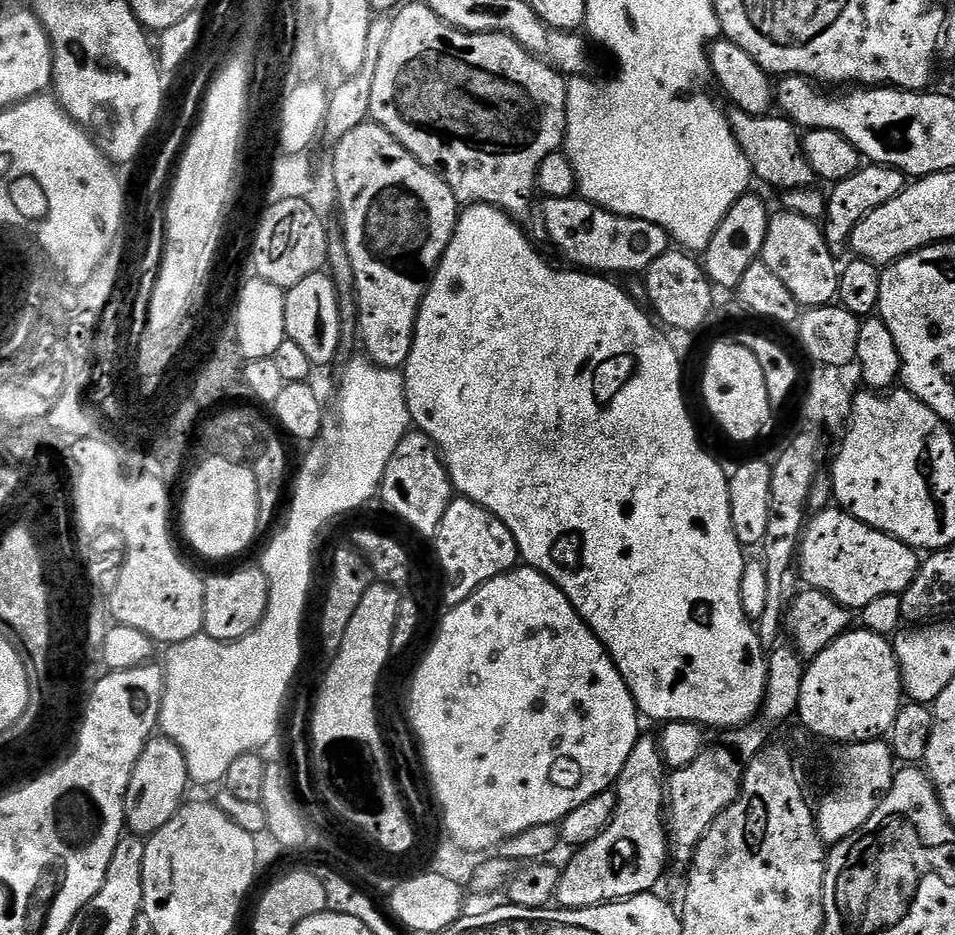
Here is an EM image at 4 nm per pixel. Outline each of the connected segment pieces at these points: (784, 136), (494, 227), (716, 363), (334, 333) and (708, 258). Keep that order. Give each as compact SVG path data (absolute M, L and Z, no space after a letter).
M733 107L728 112L728 121L757 181L761 180L762 183L769 184L772 188L782 188L781 190L811 189L817 183L816 172L804 153L801 129L791 120L780 114L746 114L741 108Z
M469 204L459 213L456 229L450 238L450 246L446 246L446 254L440 260L436 273L432 275L432 280L428 283L428 289L424 295L424 301L418 310L414 346L410 350L410 358L402 369L406 402L408 403L408 413L412 416L412 424L436 443L440 455L444 457L444 462L448 465L448 477L452 479L453 489L463 499L472 500L490 514L498 517L508 527L510 534L514 534L520 547L521 561L529 568L537 568L546 578L553 580L558 586L558 590L562 590L562 594L566 594L566 598L570 598L574 610L584 619L586 626L593 634L600 639L602 646L612 657L614 666L618 666L618 670L628 684L630 694L641 713L680 712L676 714L688 714L684 712L696 712L704 704L704 680L708 680L709 725L707 724L707 727L709 729L711 729L710 727L728 728L727 730L743 728L764 706L764 696L768 685L768 656L766 655L766 645L760 641L759 631L754 627L753 621L749 620L746 610L742 610L742 574L746 563L746 555L744 556L746 548L734 534L732 515L730 514L730 490L728 489L730 476L727 471L724 473L723 466L700 445L700 436L696 433L695 426L692 425L692 416L688 413L687 402L684 401L684 384L680 381L680 356L676 353L675 346L663 336L665 333L658 327L657 321L641 305L637 304L625 289L623 292L612 281L615 279L605 278L600 274L589 274L584 270L563 272L560 268L551 268L532 249L532 244L524 237L523 230L512 220L515 219L509 213L493 208L490 204Z
M729 342L716 344L709 350L708 361L704 364L704 404L730 439L759 438L768 419L774 416L774 409L766 394L766 378L762 378L762 366L758 366L758 358L754 358L746 346Z
M315 272L310 274L310 278L302 278L298 286L285 291L284 305L285 337L298 342L298 346L310 357L314 366L328 364L332 359L337 359L340 350L340 296L331 275Z
M745 194L738 198L738 202L734 202L734 206L730 206L726 218L722 218L718 230L714 230L710 246L702 253L704 272L717 289L739 289L746 266L760 259L760 251L766 242L770 208L764 205L762 197L752 195Z

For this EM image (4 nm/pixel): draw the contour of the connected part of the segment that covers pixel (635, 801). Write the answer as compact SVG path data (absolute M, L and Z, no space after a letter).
M641 735L640 741L630 750L626 766L614 785L616 809L608 828L594 838L594 842L575 849L572 861L563 865L560 873L560 885L556 891L556 900L562 908L596 908L605 902L629 900L643 892L651 892L657 886L664 867L670 860L670 832L666 827L666 765L660 752L660 745L655 735Z

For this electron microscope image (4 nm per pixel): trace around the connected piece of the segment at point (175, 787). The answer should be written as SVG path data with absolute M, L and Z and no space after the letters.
M153 735L138 758L138 766L134 766L134 774L130 776L130 786L124 803L127 827L136 834L157 832L159 828L166 826L166 822L176 817L185 803L184 791L187 788L190 788L190 781L184 751L170 737Z

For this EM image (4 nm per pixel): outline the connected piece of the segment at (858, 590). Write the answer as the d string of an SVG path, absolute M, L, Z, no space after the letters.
M829 506L807 521L800 537L798 576L800 572L807 587L830 594L843 608L863 610L874 598L905 592L918 574L920 561L917 549L863 524L839 507Z

